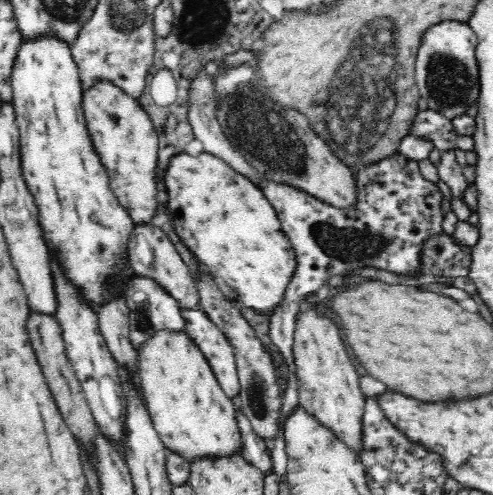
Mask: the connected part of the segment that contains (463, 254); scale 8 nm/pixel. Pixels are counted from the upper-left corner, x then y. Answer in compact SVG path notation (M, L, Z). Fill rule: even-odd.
M447 233L429 236L424 241L420 260L422 270L434 276L469 276L470 251L457 245Z

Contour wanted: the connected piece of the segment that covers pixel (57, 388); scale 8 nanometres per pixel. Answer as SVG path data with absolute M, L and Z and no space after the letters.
M29 310L28 320L26 320L26 330L31 346L34 348L37 361L40 363L43 375L51 388L54 400L63 416L64 422L71 430L71 434L79 439L79 444L92 455L94 450L94 436L98 430L97 422L92 416L88 401L83 393L80 381L76 378L72 365L69 363L66 345L63 341L61 326L54 316L40 314Z

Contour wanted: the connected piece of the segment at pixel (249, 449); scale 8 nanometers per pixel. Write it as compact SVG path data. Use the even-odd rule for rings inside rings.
M236 411L236 420L238 421L240 436L242 437L240 451L243 457L250 464L259 468L264 476L273 472L272 453L268 452L265 440L254 432L250 419L247 418L243 411Z

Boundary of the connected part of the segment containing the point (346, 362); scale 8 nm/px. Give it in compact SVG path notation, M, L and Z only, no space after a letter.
M316 292L308 294L310 298L304 298L304 302L308 300L312 306L310 310L298 312L296 316L296 330L294 330L293 354L294 363L296 363L296 384L299 392L299 406L301 406L310 416L314 416L319 420L320 424L329 428L344 443L347 444L352 452L358 454L362 445L362 416L364 416L365 396L360 392L358 386L358 372L354 370L352 360L346 354L342 336L340 336L340 328L332 322L332 318L322 316L314 306L320 304L320 298L314 296Z

